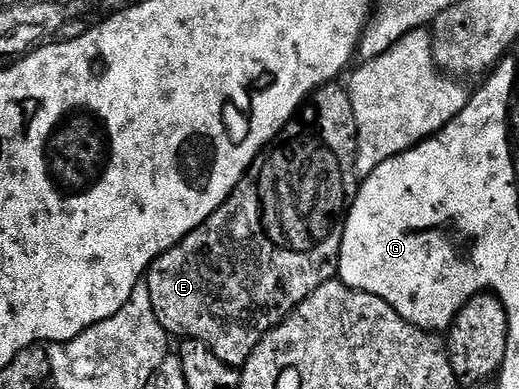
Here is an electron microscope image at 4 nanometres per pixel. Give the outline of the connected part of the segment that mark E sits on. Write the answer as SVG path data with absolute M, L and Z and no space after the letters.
M334 82L318 87L299 108L297 121L288 123L277 142L264 147L252 161L230 197L200 227L151 262L145 276L149 301L153 301L153 313L168 336L201 341L222 363L241 369L271 328L283 322L320 285L336 278L349 197L359 192L361 182L355 172L358 138L353 101L346 86Z

